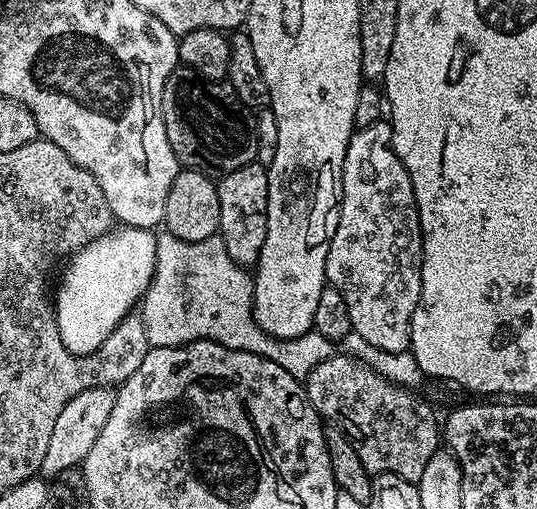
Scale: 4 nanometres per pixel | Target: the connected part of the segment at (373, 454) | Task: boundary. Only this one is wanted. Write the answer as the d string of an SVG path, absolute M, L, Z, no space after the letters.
M334 354L326 358L306 378L306 387L310 402L329 425L335 426L348 436L354 446L362 466L370 474L389 472L402 478L419 482L426 462L438 451L442 444L442 428L436 424L436 412L413 389L403 388L378 374L373 368L366 368L361 360L351 356Z

